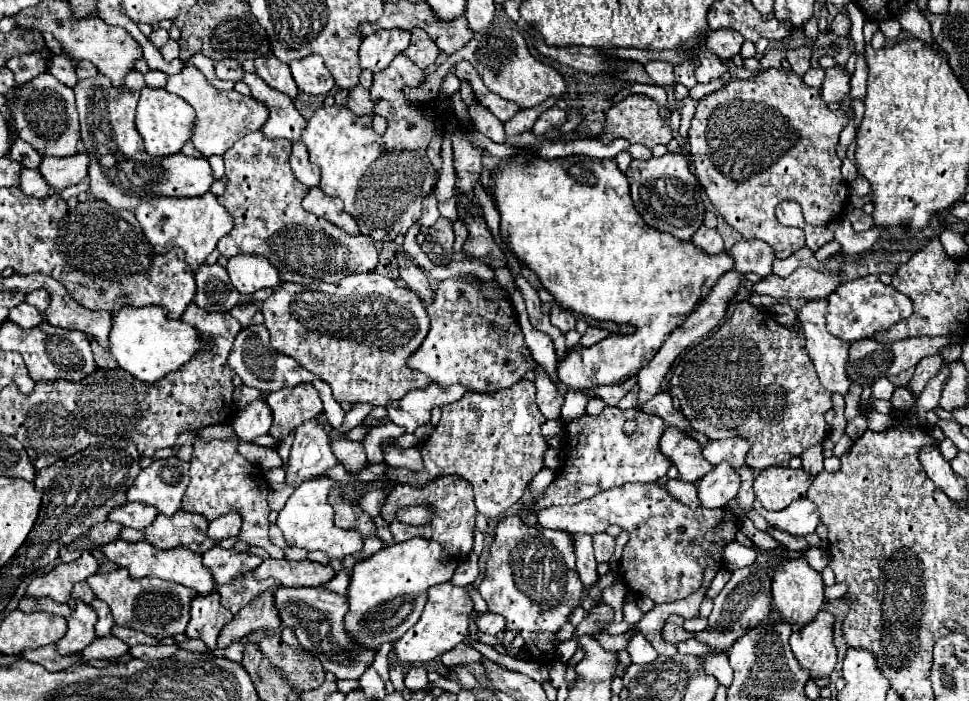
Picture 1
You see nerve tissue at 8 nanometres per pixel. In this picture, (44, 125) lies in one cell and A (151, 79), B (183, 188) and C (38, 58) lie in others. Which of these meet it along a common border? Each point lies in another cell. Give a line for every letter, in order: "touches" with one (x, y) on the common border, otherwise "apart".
A: apart
B: touches (77, 116)
C: touches (30, 81)

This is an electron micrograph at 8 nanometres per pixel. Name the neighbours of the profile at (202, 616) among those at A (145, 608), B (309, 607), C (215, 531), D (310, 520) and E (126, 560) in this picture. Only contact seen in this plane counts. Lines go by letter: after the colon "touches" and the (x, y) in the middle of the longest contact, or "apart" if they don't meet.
A: touches (189, 613)
B: apart
C: apart
D: apart
E: touches (205, 595)

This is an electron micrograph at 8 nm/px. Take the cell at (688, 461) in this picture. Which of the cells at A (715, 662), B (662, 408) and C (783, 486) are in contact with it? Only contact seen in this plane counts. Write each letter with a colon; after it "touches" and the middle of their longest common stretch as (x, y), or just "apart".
A: apart
B: touches (675, 427)
C: apart

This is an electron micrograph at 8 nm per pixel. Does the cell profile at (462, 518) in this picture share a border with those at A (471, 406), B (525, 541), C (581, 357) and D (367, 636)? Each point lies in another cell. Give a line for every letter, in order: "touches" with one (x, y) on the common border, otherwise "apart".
A: touches (447, 475)
B: apart
C: apart
D: touches (431, 539)

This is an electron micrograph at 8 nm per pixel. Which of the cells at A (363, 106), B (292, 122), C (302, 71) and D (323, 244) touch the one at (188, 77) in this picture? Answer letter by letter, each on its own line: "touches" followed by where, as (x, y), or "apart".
A: apart
B: touches (266, 107)
C: apart
D: touches (240, 138)

